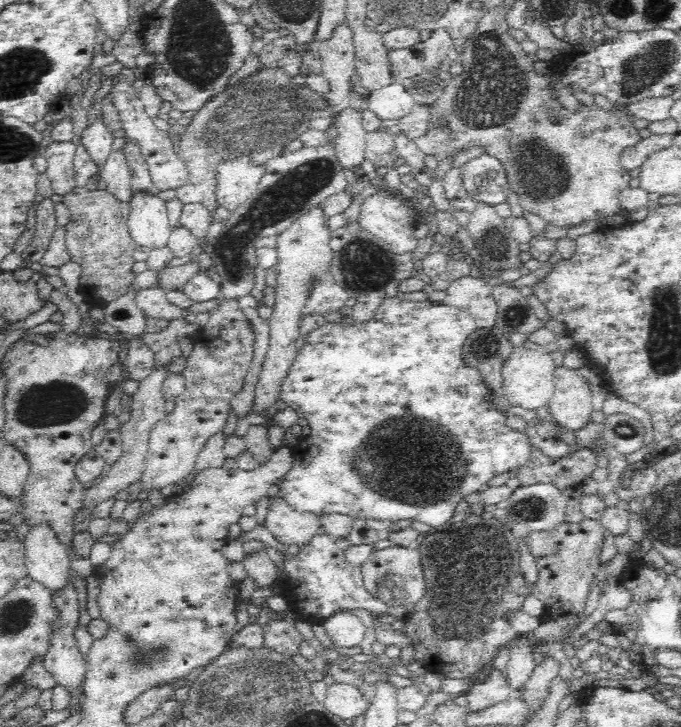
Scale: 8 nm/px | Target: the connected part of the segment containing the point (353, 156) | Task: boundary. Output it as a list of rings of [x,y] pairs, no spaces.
[[[352,108],[342,110],[337,128],[340,128],[335,146],[337,159],[345,169],[361,168],[369,133],[363,127],[361,112]]]

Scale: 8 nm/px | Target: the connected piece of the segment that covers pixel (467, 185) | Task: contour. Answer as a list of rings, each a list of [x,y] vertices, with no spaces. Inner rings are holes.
[[[483,153],[458,166],[458,169],[462,187],[476,204],[484,203],[495,207],[506,202],[511,186],[507,181],[506,171],[498,159]]]

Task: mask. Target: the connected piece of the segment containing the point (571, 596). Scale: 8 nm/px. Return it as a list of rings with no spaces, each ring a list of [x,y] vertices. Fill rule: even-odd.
[[[584,518],[579,524],[564,523],[550,532],[537,531],[526,533],[524,536],[530,547],[530,555],[534,557],[539,570],[538,582],[531,595],[545,605],[541,625],[530,634],[538,643],[546,637],[563,632],[566,626],[578,622],[578,614],[585,610],[592,578],[600,568],[598,552],[604,543],[605,532],[598,521]]]

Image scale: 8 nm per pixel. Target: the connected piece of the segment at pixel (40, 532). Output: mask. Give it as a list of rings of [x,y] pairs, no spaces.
[[[46,524],[31,528],[24,543],[29,578],[43,584],[52,594],[62,592],[71,581],[68,547],[60,543]]]

